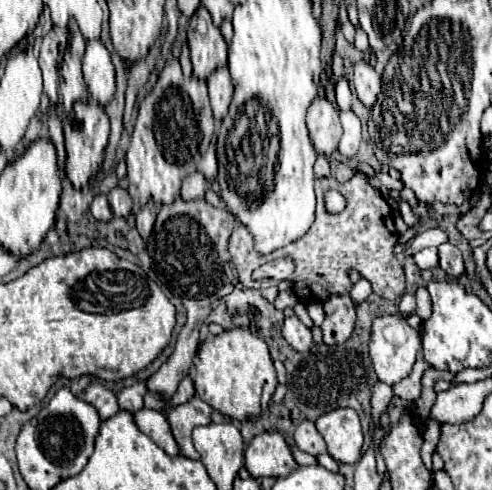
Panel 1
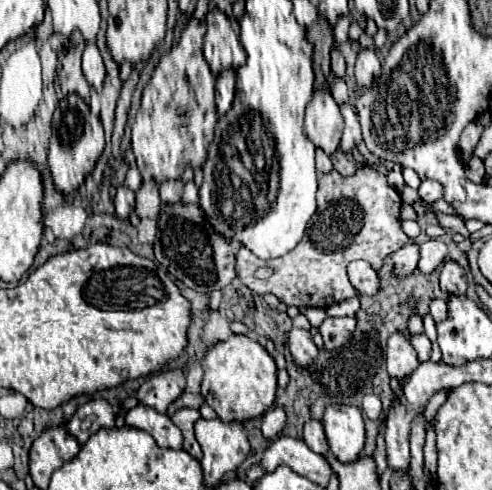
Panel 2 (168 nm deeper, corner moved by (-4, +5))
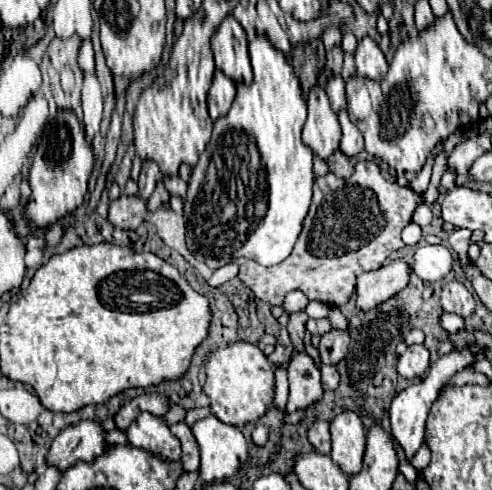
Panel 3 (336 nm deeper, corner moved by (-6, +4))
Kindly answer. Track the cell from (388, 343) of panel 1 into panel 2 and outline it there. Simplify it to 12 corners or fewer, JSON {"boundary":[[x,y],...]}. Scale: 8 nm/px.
{"boundary":[[402,331],[388,339],[388,373],[410,375],[418,357]]}

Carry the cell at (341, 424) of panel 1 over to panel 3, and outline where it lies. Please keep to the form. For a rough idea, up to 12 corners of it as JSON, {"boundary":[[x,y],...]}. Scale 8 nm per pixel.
{"boundary":[[352,410],[330,422],[332,460],[358,474],[366,428]]}

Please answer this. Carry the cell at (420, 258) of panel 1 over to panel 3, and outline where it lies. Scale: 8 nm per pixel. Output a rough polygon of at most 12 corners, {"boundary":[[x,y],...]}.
{"boundary":[[418,244],[412,270],[424,282],[442,280],[452,266],[442,244]]}

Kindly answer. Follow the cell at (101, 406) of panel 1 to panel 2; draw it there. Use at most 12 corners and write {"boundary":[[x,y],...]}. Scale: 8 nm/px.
{"boundary":[[104,399],[76,409],[66,429],[84,445],[112,429],[116,411]]}

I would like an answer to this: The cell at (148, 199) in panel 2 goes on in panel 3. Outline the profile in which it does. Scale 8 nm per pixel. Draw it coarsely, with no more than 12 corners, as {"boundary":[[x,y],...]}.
{"boundary":[[142,162],[138,194],[144,202],[160,174],[156,162]]}

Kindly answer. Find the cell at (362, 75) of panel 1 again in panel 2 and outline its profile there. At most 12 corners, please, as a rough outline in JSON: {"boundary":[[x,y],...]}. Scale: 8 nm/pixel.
{"boundary":[[360,49],[356,57],[356,83],[370,87],[380,75],[374,49]]}

